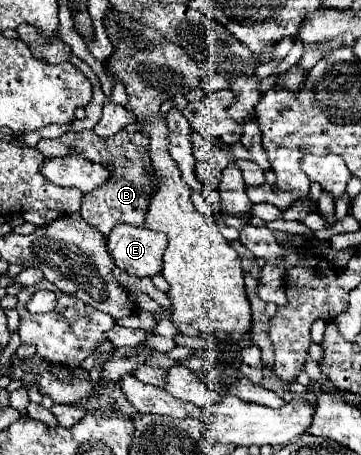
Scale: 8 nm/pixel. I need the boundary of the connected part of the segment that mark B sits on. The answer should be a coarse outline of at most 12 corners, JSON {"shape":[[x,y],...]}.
{"shape":[[93,131],[41,139],[46,159],[83,155],[109,167],[81,217],[105,237],[141,227],[155,189],[149,137]]}

